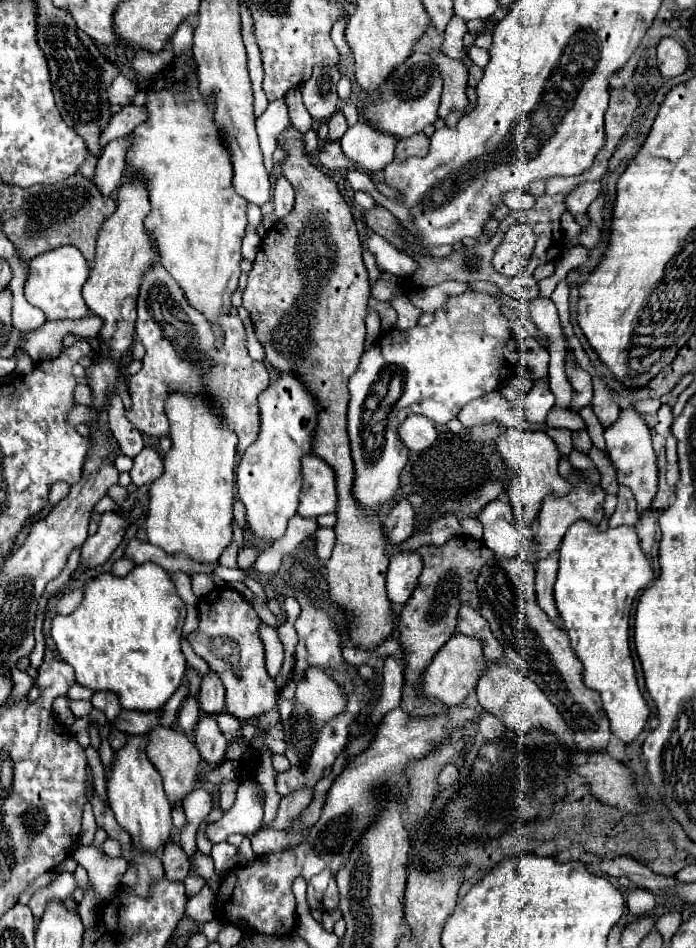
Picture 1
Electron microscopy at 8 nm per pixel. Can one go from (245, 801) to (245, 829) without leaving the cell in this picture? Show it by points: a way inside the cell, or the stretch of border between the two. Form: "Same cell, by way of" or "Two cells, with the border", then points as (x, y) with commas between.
Same cell, by way of (244, 815)

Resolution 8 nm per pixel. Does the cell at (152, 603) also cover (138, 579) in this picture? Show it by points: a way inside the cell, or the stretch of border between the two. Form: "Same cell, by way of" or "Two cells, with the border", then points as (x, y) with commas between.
Same cell, by way of (148, 591)

